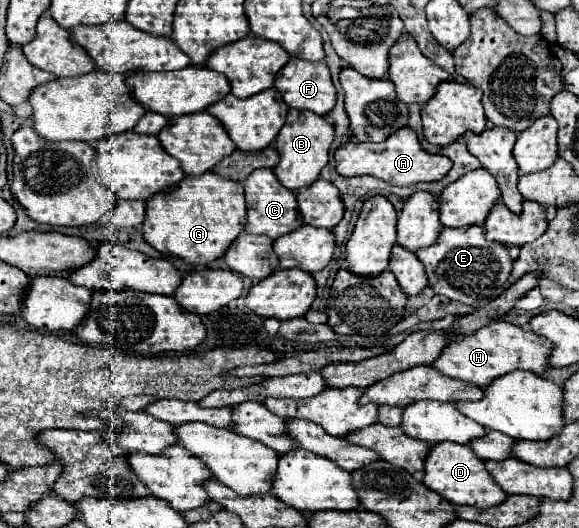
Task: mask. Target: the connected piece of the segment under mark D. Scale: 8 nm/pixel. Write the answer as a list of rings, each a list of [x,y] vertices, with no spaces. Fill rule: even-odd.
[[[440,442],[432,446],[426,458],[424,484],[452,504],[466,504],[474,508],[490,508],[502,504],[508,498],[508,494],[502,488],[498,488],[498,484],[486,470],[484,460],[480,460],[472,450],[468,450],[468,446],[452,444],[452,442]]]

